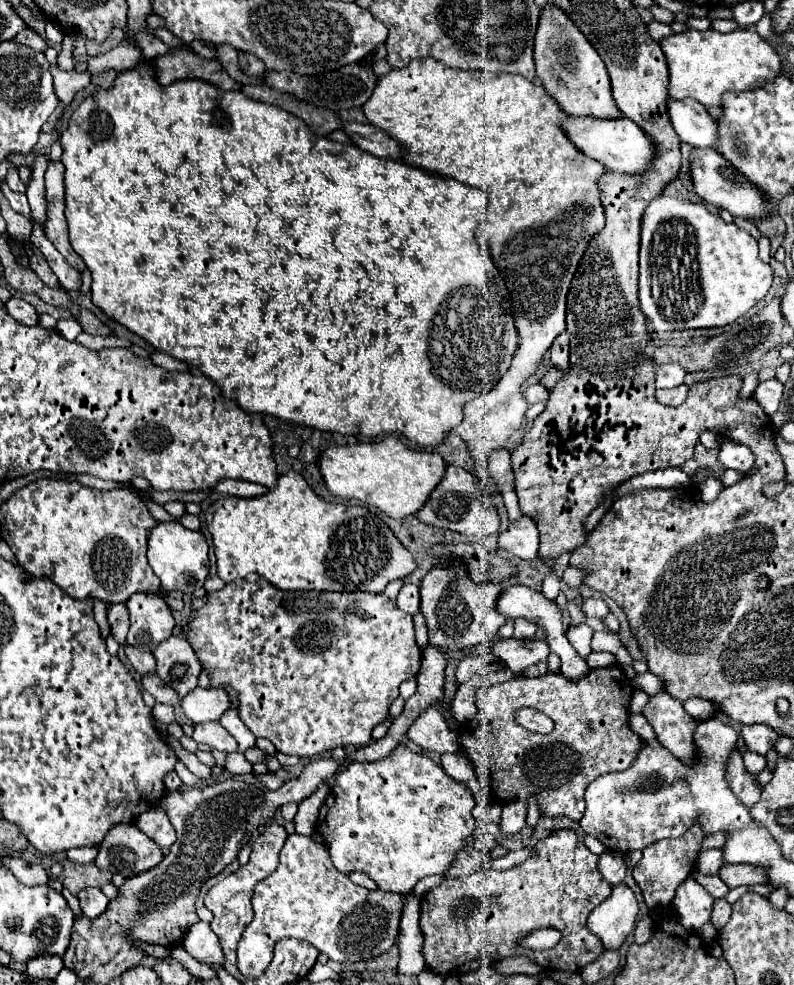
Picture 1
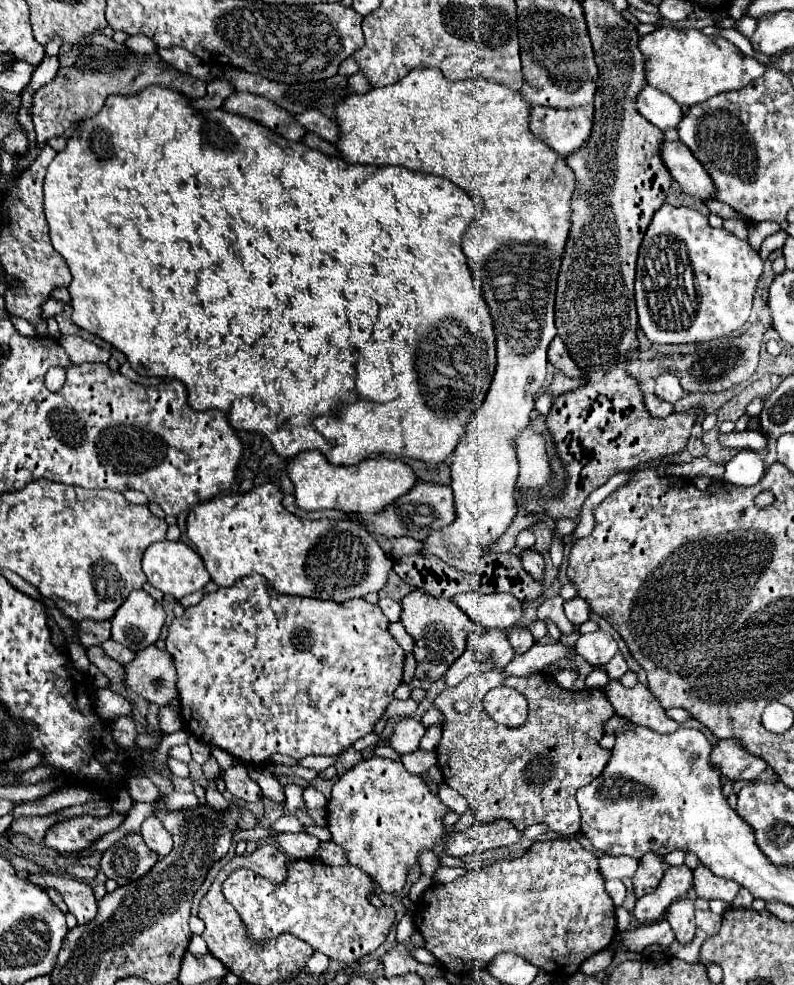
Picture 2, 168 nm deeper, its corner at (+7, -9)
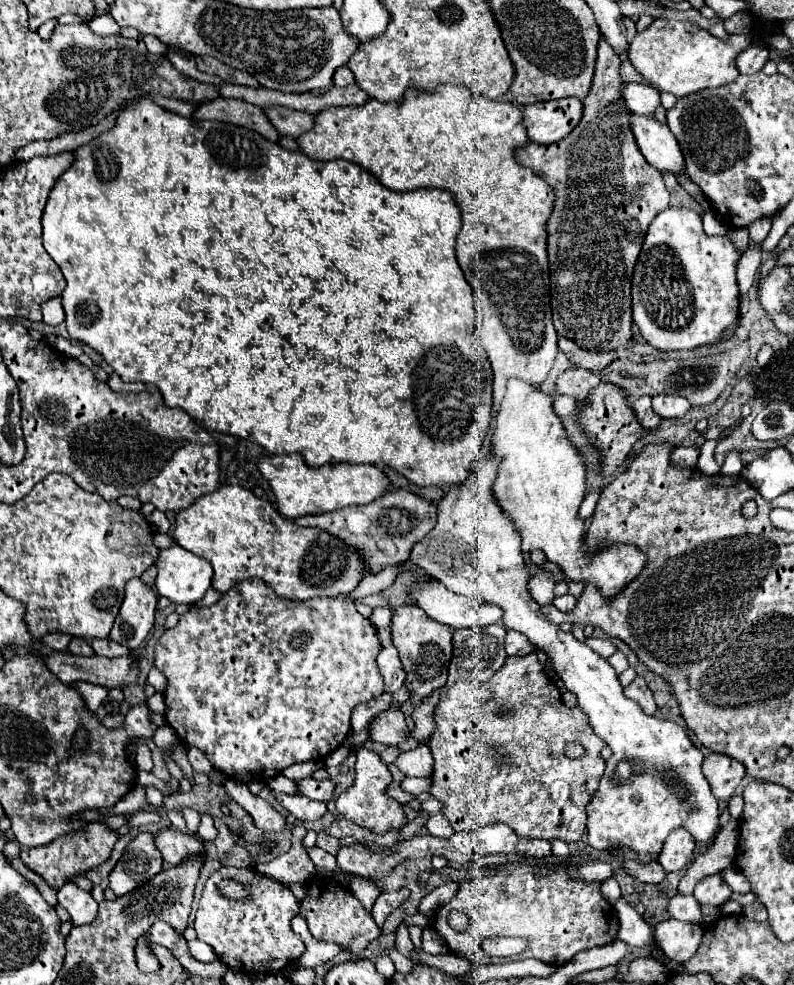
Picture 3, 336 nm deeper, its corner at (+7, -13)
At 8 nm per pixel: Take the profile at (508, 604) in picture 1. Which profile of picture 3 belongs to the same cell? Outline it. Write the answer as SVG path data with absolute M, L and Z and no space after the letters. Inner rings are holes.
M435 580L417 582L411 588L411 596L415 598L415 604L421 606L433 620L453 628L483 628L501 622L503 616L499 606L455 594Z

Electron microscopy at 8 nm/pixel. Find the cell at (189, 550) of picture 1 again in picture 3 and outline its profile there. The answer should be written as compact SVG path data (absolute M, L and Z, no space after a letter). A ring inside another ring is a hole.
M179 544L161 550L155 568L157 592L161 596L167 596L171 602L197 602L211 588L211 564L197 554L181 548Z

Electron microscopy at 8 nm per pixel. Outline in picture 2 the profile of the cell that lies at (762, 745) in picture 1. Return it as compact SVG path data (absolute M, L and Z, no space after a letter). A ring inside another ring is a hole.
M719 740L709 756L713 768L719 770L721 778L731 782L735 780L753 780L767 768L761 758L749 754L737 740Z

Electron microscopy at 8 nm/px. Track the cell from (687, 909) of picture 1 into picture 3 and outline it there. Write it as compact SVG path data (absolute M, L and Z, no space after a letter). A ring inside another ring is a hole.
M675 918L663 920L655 926L655 940L673 962L689 960L697 952L701 938L703 938L701 926L679 922Z

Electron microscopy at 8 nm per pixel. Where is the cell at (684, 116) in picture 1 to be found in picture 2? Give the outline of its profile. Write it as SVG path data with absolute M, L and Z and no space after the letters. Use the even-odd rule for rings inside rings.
M645 84L641 88L641 92L637 94L637 110L643 118L647 118L651 124L655 124L661 130L677 128L677 124L683 116L681 106L677 102L673 102L673 98L669 98L669 94L655 90L649 84Z

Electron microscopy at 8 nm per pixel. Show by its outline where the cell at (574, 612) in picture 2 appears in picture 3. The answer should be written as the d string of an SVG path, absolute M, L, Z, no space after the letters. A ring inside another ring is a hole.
M565 594L565 596L555 598L555 600L553 600L553 604L555 604L561 612L571 612L571 610L575 608L575 604L577 604L577 598L575 598L575 596L571 596L571 594Z

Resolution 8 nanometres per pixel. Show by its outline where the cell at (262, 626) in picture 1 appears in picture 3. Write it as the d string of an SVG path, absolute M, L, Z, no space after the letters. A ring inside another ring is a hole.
M241 580L237 586L233 586L229 592L223 594L219 602L213 606L191 606L187 614L181 616L179 624L175 628L165 630L165 634L155 644L155 666L167 676L167 690L165 690L165 718L175 730L175 734L181 738L187 746L197 746L207 754L215 770L225 772L229 778L237 782L267 782L281 774L283 768L307 762L307 760L323 760L327 758L335 748L341 746L341 742L351 732L351 714L355 706L369 702L373 698L379 698L385 692L383 676L377 668L377 654L381 652L381 642L377 636L377 628L371 624L369 618L361 616L355 608L353 600L347 598L311 598L311 600L287 600L277 598L277 594L263 582L263 580Z

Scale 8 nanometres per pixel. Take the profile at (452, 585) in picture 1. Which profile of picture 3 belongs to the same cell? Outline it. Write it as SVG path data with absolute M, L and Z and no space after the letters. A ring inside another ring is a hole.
M411 604L411 606L399 606L393 612L391 630L393 630L393 646L399 650L403 668L407 672L405 686L409 688L411 694L427 698L435 688L441 688L447 680L447 666L453 654L455 628L441 624L433 618L427 618L425 610L419 610L417 604Z

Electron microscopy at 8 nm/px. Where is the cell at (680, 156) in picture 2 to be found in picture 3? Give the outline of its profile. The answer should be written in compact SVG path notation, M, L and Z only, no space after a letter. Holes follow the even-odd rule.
M633 114L631 126L641 154L651 166L659 172L671 172L675 176L685 174L685 158L675 136L665 124L655 118L641 118Z

